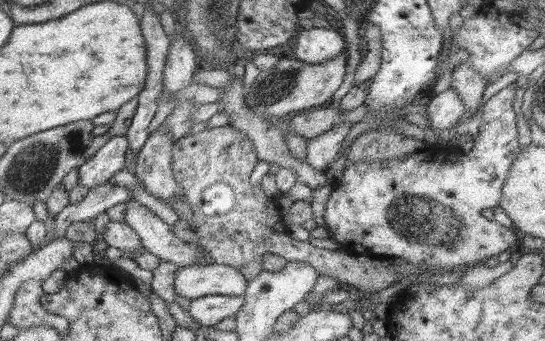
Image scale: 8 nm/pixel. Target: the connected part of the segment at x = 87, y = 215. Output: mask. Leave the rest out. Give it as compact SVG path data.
M110 182L94 186L81 202L68 204L62 212L56 215L55 226L46 232L47 242L63 237L69 225L95 220L98 214L105 213L116 204L130 199L131 192L125 187L113 185Z

